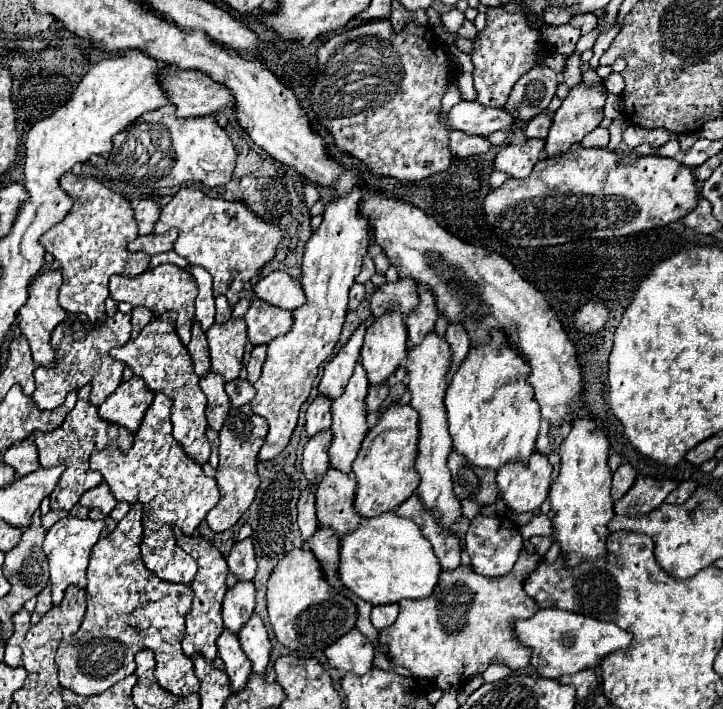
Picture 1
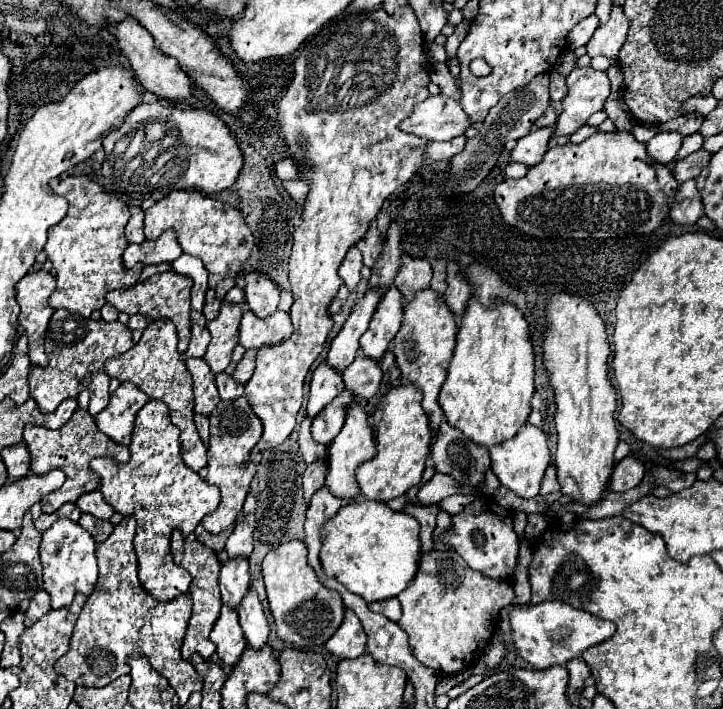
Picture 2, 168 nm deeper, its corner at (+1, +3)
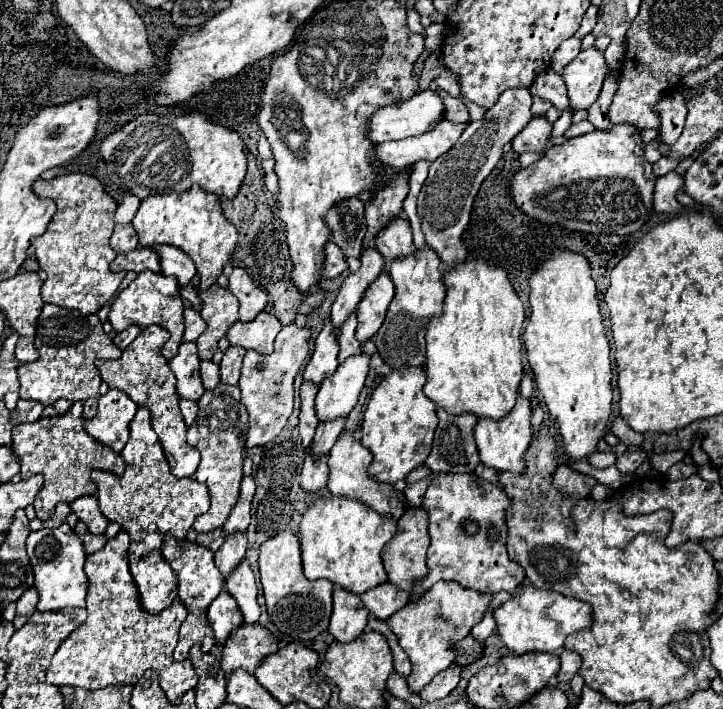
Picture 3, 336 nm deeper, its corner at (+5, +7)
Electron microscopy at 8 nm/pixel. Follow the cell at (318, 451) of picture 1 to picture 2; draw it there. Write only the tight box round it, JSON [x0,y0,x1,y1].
[312,391,350,445]

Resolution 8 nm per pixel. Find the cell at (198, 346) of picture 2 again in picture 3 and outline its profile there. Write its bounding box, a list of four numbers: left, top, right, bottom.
[184,301,206,341]

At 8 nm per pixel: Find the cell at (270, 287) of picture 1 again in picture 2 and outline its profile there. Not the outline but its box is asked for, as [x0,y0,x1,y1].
[246,273,280,317]

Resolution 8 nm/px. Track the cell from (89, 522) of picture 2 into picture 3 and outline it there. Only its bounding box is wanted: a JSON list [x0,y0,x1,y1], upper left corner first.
[74,521,106,555]

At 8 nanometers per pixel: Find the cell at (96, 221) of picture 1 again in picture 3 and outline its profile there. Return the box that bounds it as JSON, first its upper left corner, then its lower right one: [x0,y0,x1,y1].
[32,173,126,315]

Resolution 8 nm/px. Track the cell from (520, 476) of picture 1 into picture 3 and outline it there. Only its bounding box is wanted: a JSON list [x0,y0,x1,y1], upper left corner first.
[474,397,532,471]

